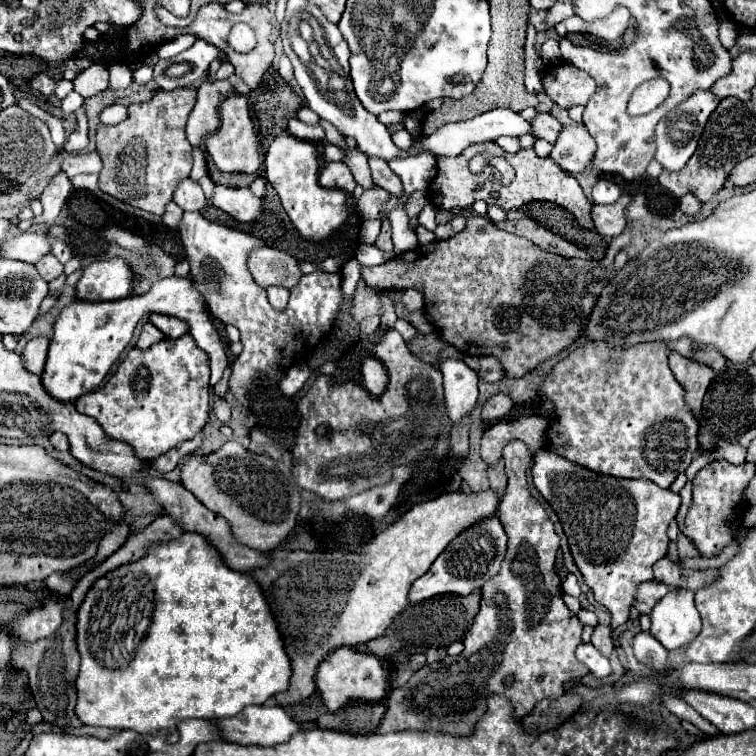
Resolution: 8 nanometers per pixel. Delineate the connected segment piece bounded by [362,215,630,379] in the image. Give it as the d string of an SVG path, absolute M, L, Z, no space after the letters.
M472 215L472 217L468 219L466 229L464 229L462 233L458 233L456 237L446 239L446 241L434 241L434 243L428 243L428 245L420 245L420 247L416 247L416 249L412 249L412 251L406 251L406 253L402 253L402 255L398 255L398 257L394 257L394 259L390 259L390 261L386 261L386 263L382 263L382 265L376 265L376 267L362 267L362 279L364 279L370 287L374 287L374 289L400 289L400 291L404 291L404 289L412 289L412 287L414 287L414 289L422 291L422 293L424 293L424 313L426 313L426 317L428 317L428 323L434 325L434 331L436 331L448 345L456 347L462 355L472 355L472 357L488 357L488 355L490 355L490 357L496 357L496 359L500 361L502 369L504 369L504 377L520 379L520 377L524 377L526 373L534 371L534 369L536 369L540 363L544 363L548 357L558 355L564 347L568 347L568 345L582 333L582 325L586 323L586 317L590 315L590 311L592 311L592 307L594 307L594 303L596 303L596 297L600 295L602 287L604 287L604 285L610 281L610 277L614 275L614 255L616 255L622 247L626 247L628 243L630 243L630 229L624 229L624 231L612 241L612 245L608 247L608 251L606 251L606 255L604 255L602 261L590 261L588 265L584 265L582 259L564 259L564 257L560 257L560 255L552 255L552 253L548 253L548 251L542 251L542 249L540 249L538 245L534 245L532 241L528 241L528 239L524 239L524 237L520 237L520 235L502 231L502 229L498 229L492 221L488 221L488 219L484 219L484 217L480 217L480 215Z

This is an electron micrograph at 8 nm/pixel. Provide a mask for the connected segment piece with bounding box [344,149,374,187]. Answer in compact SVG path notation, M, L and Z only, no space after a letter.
M344 149L344 163L350 167L354 179L362 187L372 187L372 177L370 177L370 167L368 167L368 157L364 153L354 153Z

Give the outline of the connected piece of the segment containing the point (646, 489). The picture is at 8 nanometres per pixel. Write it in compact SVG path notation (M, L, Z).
M538 451L534 455L532 477L536 489L542 493L542 497L552 505L552 509L560 517L560 523L570 543L570 551L574 555L580 573L584 575L586 585L592 589L596 601L612 613L610 627L612 629L620 627L622 623L628 621L630 607L636 595L636 585L650 581L652 565L666 555L666 547L670 541L666 529L678 513L680 495L672 493L670 489L660 489L656 483L648 479L616 479L616 477L592 473L550 451Z

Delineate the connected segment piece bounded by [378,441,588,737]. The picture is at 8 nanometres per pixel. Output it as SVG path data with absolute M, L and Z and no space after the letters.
M510 441L504 447L504 463L508 487L498 517L508 535L508 551L498 575L482 585L480 613L464 637L464 651L458 657L424 665L404 687L392 689L378 733L434 731L468 737L484 717L486 697L492 693L508 697L514 707L512 719L518 723L538 701L562 697L564 683L588 673L574 657L584 625L562 601L562 585L554 569L560 537L544 507L528 491L526 469L532 453L522 441Z

